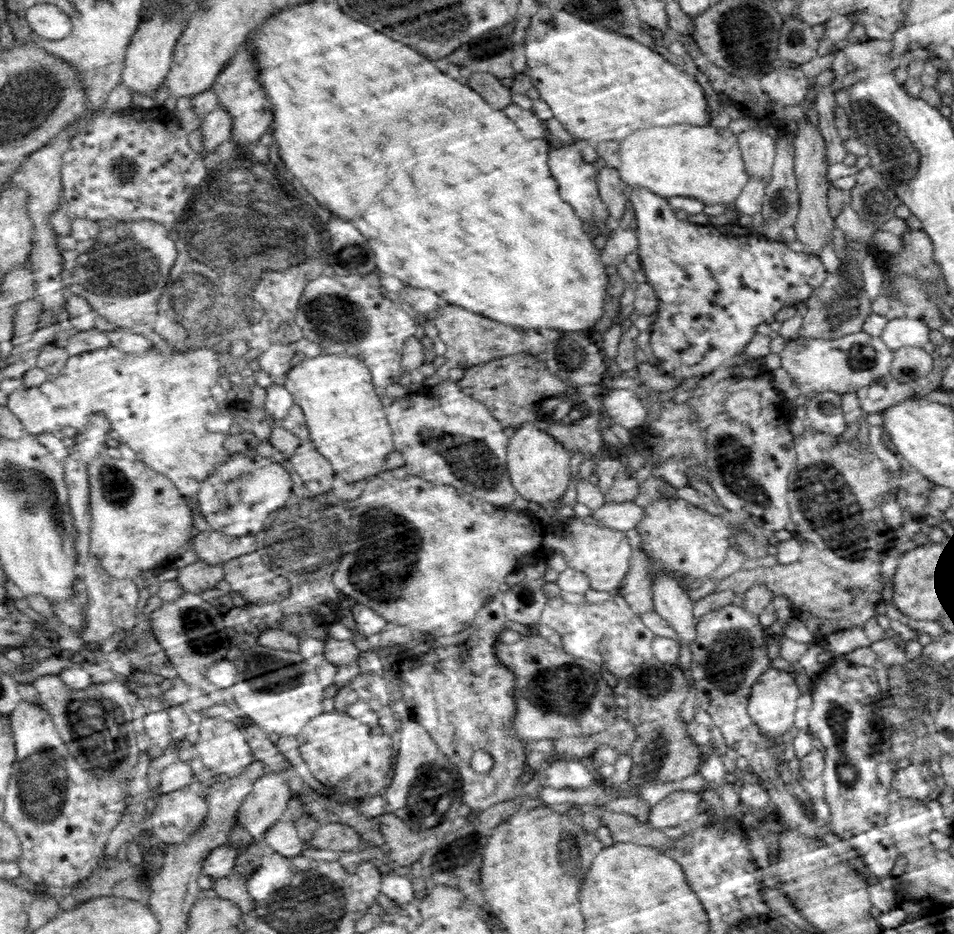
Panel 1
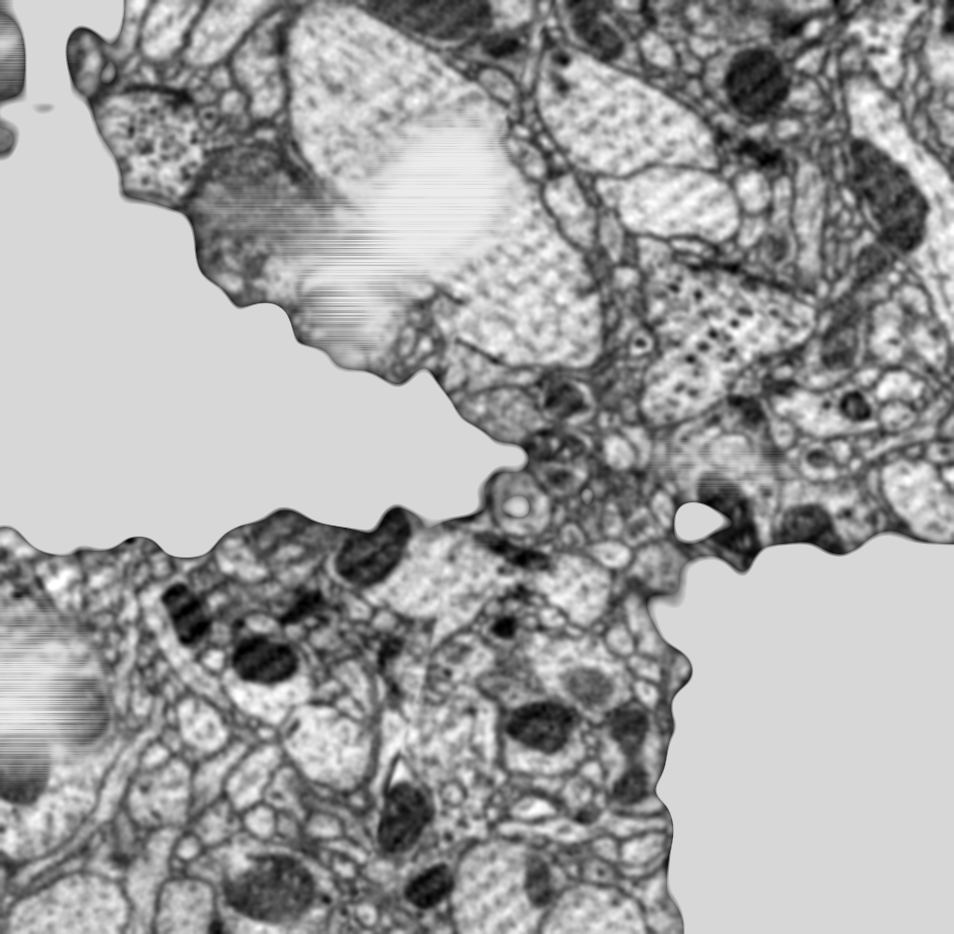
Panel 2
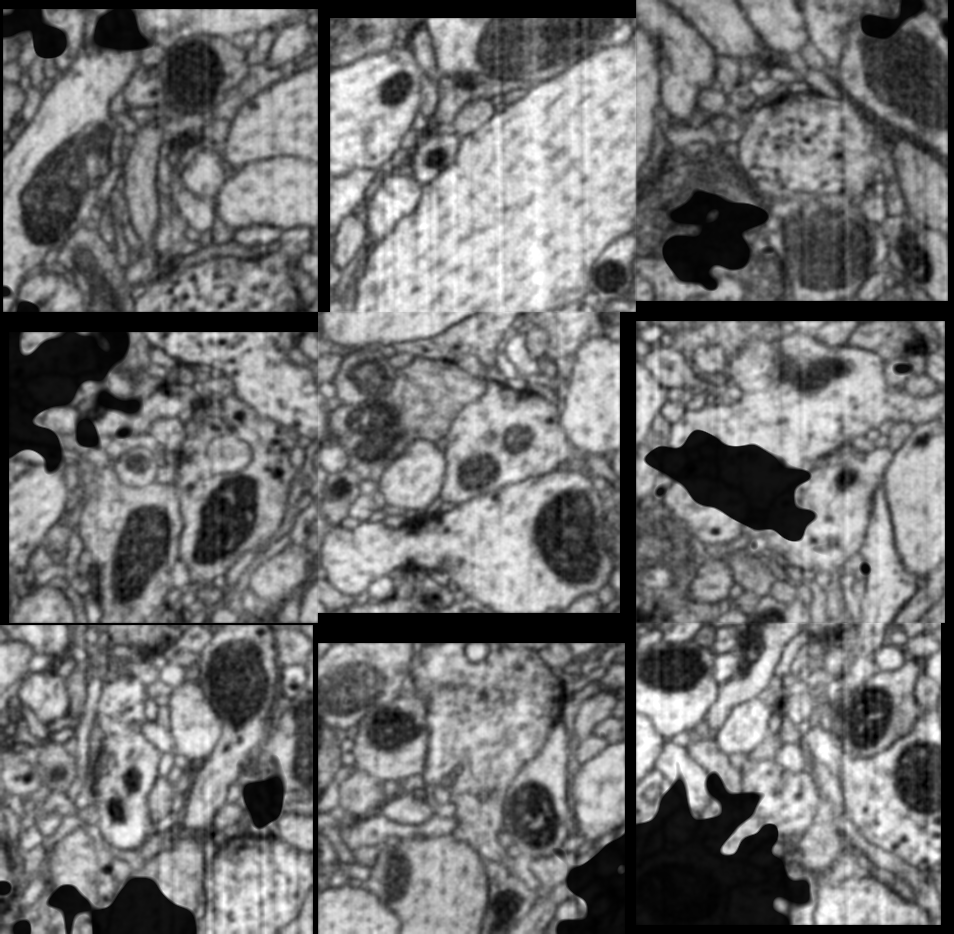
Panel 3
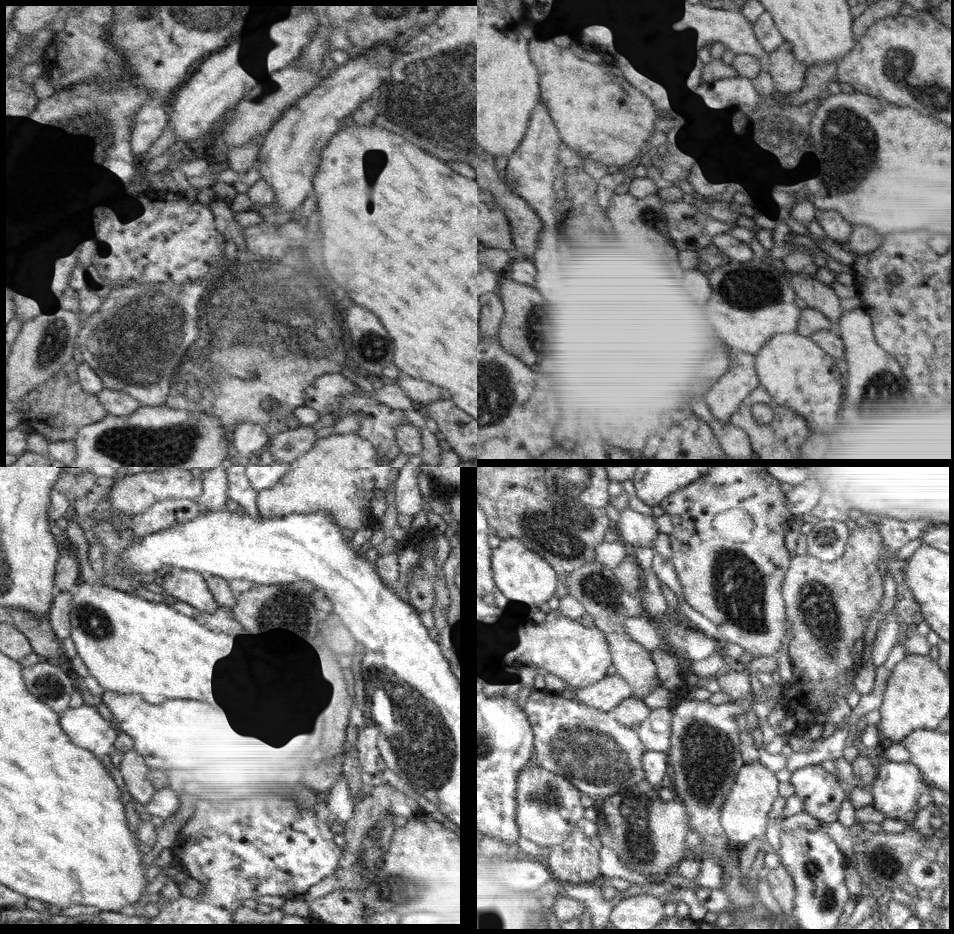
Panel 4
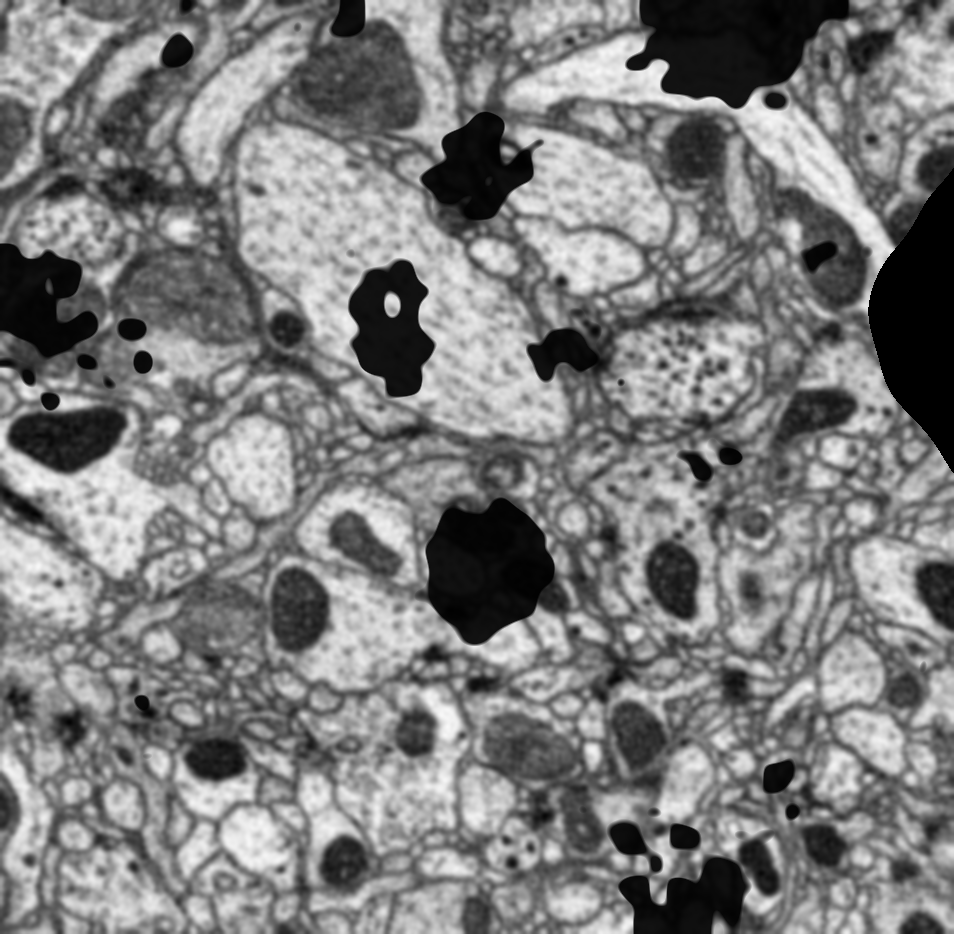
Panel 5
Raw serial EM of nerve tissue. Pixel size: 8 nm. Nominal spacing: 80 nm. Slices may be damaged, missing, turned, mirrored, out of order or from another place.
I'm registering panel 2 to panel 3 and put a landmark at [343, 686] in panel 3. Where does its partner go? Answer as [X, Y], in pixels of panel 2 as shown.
[594, 684]

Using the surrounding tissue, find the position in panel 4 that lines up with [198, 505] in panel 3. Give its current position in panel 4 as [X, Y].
[763, 576]

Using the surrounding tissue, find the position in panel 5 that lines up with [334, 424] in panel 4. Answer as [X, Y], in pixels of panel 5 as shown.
[249, 411]

